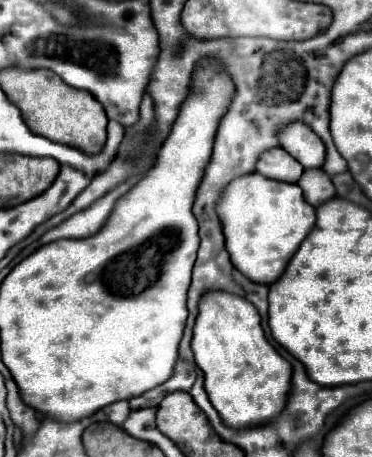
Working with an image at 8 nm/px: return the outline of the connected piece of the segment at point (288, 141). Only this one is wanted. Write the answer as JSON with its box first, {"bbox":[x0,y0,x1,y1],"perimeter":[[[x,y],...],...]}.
{"bbox":[279,122,325,170],"perimeter":[[[301,122],[285,126],[279,132],[279,142],[305,170],[321,168],[325,162],[325,146],[321,138]]]}

